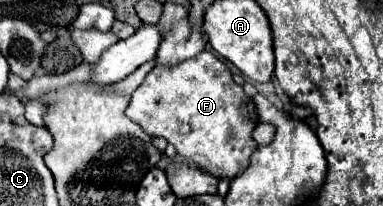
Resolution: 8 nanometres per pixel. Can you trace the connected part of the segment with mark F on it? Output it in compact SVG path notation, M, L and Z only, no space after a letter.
M206 50L174 68L154 66L132 94L126 116L140 124L146 134L166 138L176 146L178 154L190 158L194 164L216 178L234 178L244 172L244 168L250 164L252 152L258 148L258 144L252 140L252 130L258 124L258 114L252 98L248 98L242 86L232 80L230 70L212 52Z

